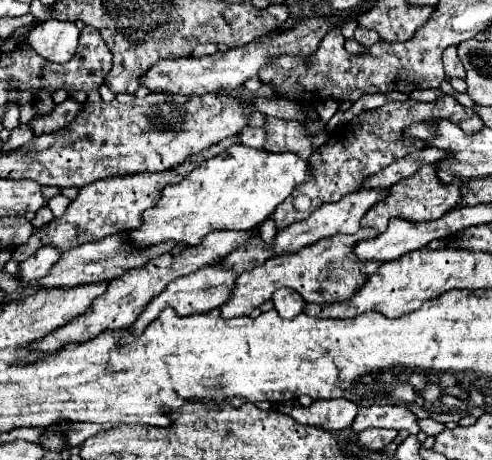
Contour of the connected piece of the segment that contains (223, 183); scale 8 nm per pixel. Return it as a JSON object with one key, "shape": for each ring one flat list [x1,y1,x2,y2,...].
{"shape":[[232,145,228,151,200,163,180,183,164,187,160,203,144,211,142,225,126,231,126,239,136,249,146,249,164,241,192,247,210,231,250,231,260,227,278,203,282,203,296,185,308,179,308,163,298,155,266,153,262,149]]}

